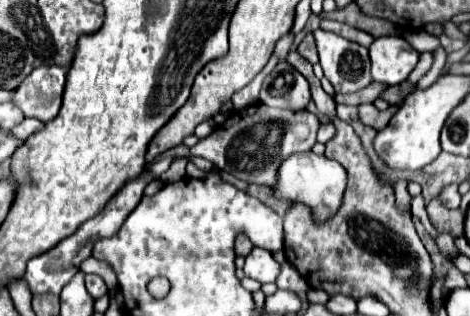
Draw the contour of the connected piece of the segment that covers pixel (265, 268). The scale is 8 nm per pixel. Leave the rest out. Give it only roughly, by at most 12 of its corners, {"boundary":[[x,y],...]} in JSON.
{"boundary":[[265,248],[245,258],[245,276],[275,282],[281,264]]}

